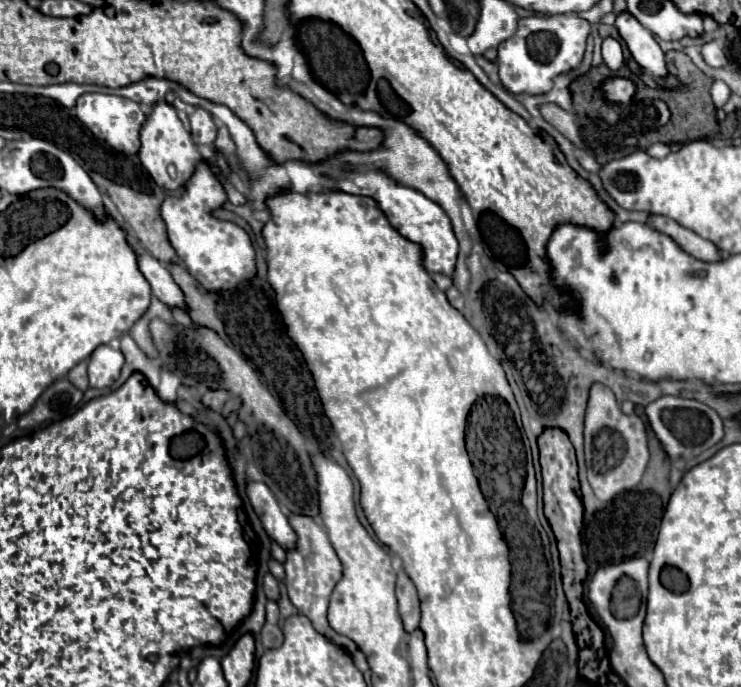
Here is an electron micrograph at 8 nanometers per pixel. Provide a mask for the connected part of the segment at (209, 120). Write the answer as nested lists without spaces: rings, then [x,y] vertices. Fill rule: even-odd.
[[[200,107],[190,115],[190,129],[192,129],[192,139],[198,145],[212,145],[218,133],[214,117]]]

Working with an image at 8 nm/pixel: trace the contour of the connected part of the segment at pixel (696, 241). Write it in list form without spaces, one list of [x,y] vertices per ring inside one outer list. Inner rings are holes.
[[[652,215],[650,217],[650,225],[656,227],[660,233],[666,233],[670,235],[686,253],[690,253],[692,257],[700,259],[700,261],[706,261],[706,263],[714,263],[714,261],[720,261],[720,249],[708,241],[708,239],[702,239],[698,233],[682,227],[680,223],[676,223],[674,219],[668,219],[668,217],[660,217],[660,215]]]

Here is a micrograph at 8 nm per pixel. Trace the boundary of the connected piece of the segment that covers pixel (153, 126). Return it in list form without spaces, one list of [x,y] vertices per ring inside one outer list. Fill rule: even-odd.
[[[158,101],[154,107],[152,107],[152,113],[148,115],[142,131],[140,131],[140,151],[138,151],[138,157],[140,162],[146,171],[150,173],[150,177],[162,187],[162,189],[168,189],[168,191],[174,191],[178,187],[182,187],[196,163],[202,159],[202,155],[196,151],[190,135],[186,133],[186,129],[182,127],[182,121],[178,119],[178,113],[176,113],[176,107],[166,103],[166,101]],[[168,165],[174,165],[176,167],[176,177],[172,179],[168,175]]]

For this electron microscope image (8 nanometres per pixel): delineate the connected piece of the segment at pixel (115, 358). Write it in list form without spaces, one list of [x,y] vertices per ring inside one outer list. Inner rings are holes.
[[[110,345],[96,347],[88,363],[90,387],[98,387],[98,389],[110,387],[120,377],[122,365],[124,365],[122,351],[114,351]]]

